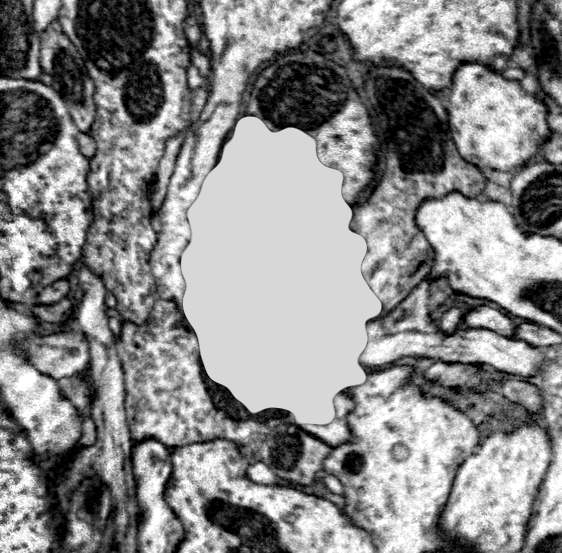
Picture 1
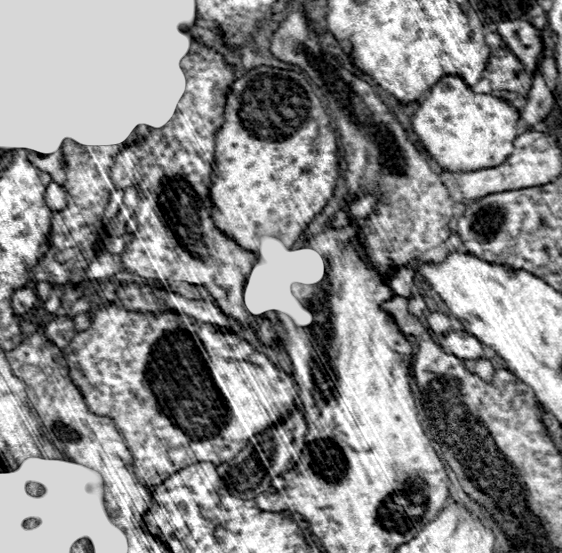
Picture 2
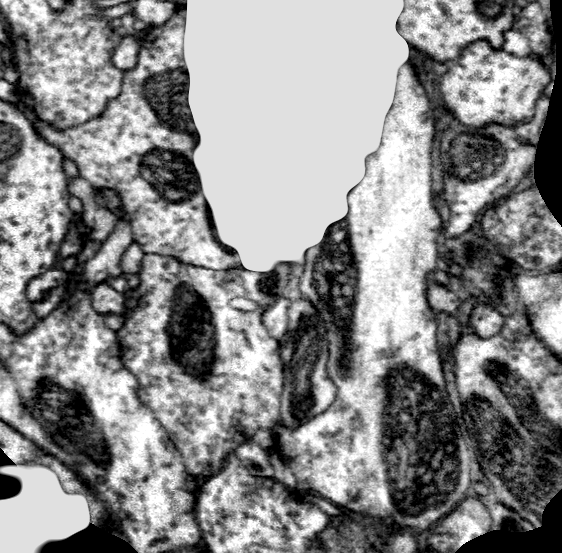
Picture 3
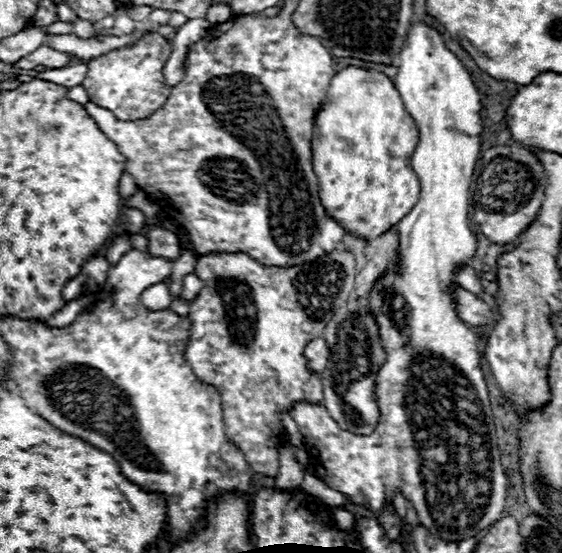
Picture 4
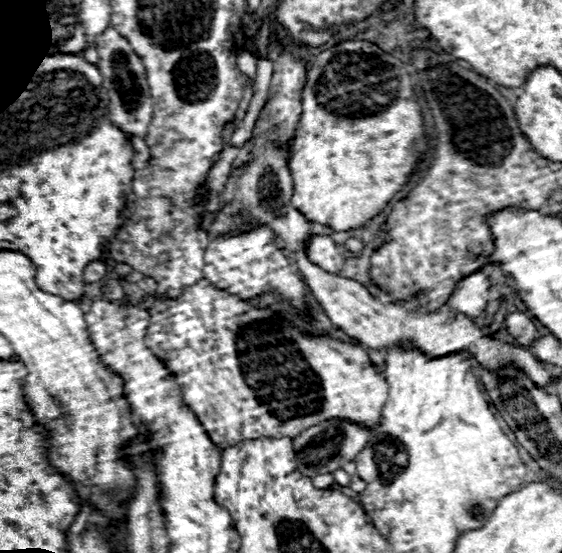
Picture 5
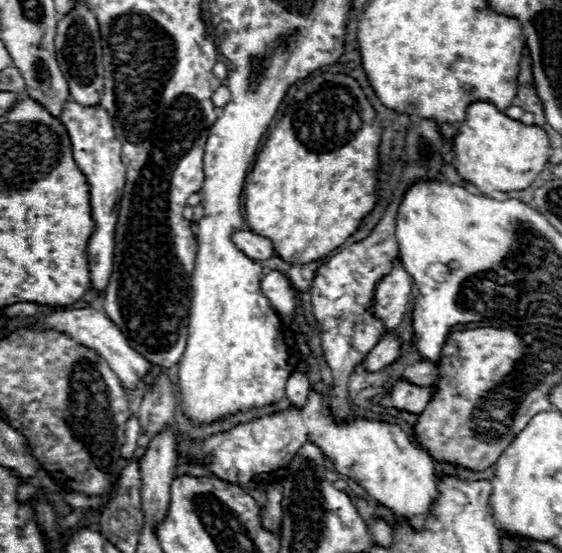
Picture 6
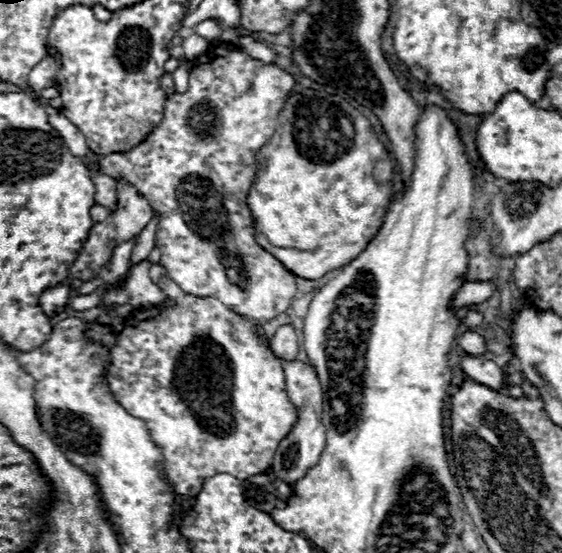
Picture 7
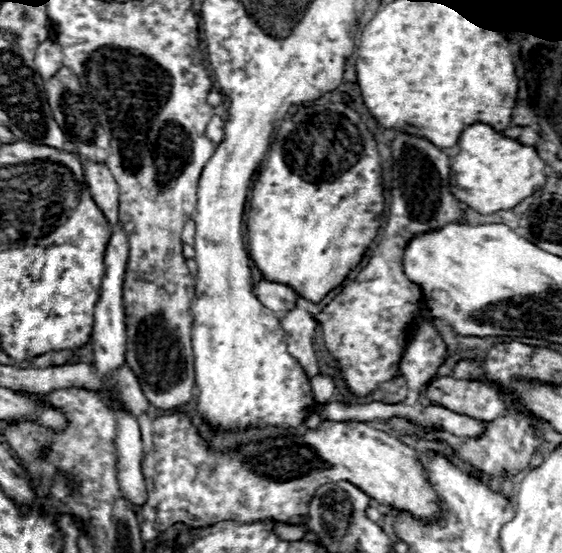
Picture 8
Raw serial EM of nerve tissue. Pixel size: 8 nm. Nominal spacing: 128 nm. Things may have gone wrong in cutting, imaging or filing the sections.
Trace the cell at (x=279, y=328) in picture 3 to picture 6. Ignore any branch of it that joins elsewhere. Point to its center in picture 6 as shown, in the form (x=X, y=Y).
(x=255, y=246)

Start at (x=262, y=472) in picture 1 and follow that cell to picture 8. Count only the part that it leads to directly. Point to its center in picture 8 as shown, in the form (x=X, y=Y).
(x=291, y=532)

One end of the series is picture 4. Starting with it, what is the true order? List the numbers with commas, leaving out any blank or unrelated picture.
4, 3, 7, 2, 5, 1, 8, 6

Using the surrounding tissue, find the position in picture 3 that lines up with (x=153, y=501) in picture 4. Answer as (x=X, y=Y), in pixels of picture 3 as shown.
(x=115, y=509)

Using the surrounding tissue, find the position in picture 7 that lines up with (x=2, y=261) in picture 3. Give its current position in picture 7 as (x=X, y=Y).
(x=21, y=265)

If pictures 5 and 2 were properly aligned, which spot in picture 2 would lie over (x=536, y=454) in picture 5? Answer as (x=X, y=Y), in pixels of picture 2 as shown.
(x=463, y=461)

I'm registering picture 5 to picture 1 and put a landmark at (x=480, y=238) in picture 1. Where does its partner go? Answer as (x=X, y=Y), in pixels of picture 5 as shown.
(x=530, y=234)

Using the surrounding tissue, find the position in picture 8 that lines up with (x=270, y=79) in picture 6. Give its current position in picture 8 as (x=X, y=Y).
(x=263, y=114)

